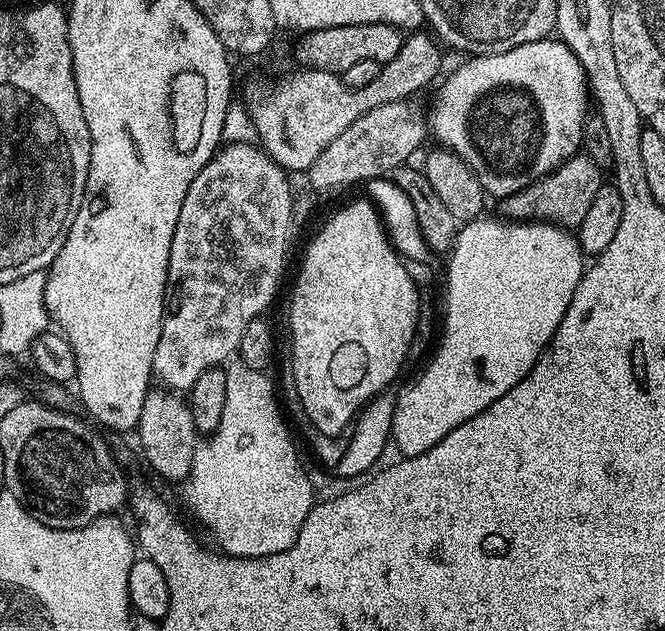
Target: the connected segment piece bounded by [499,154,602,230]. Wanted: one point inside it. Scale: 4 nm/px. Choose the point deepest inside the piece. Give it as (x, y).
(564, 196)

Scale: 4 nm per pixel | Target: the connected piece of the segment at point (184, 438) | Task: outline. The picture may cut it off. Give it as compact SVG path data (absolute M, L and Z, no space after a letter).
M171 390L159 391L149 391L146 402L142 402L142 414L135 431L140 432L140 448L149 466L164 480L183 482L188 479L198 447L198 433L185 397Z

